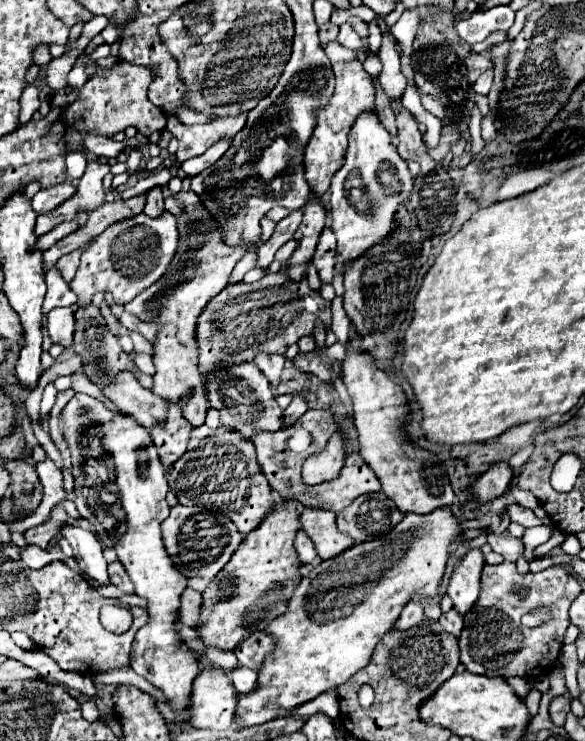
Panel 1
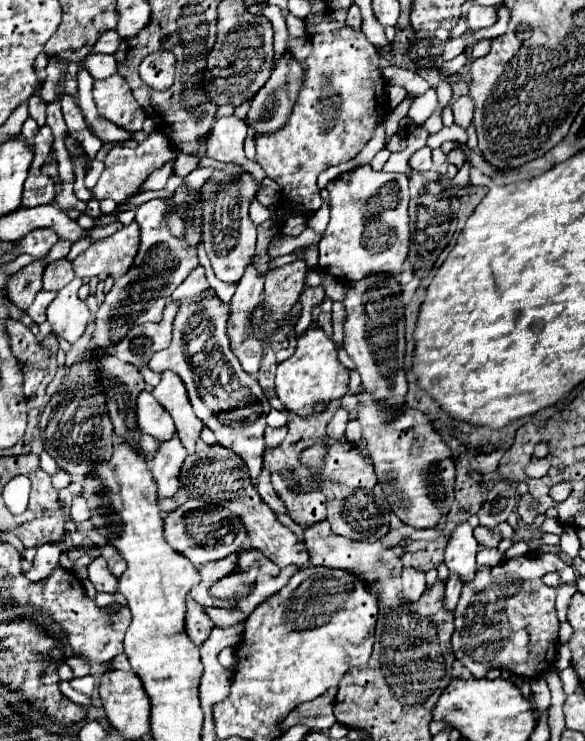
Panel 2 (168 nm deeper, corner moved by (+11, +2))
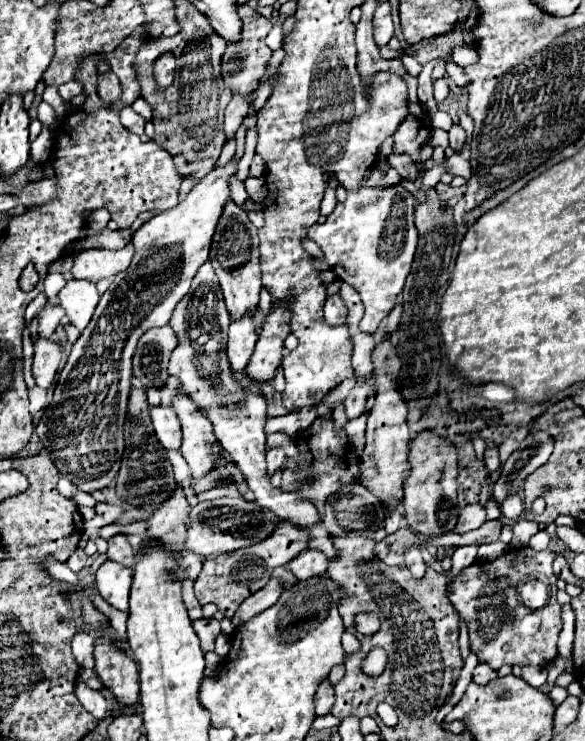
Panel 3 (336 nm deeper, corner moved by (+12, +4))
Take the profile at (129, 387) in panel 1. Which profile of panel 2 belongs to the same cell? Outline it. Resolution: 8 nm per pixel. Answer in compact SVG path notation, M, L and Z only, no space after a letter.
M145 390L137 396L137 426L159 442L169 440L169 436L175 434L175 424L169 412L165 412L165 408L157 404L153 394Z

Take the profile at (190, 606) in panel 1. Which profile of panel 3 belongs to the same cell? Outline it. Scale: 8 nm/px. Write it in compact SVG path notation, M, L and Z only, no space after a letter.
M202 618L202 620L194 622L194 630L200 638L200 648L204 652L214 650L214 640L220 634L220 622L214 618Z

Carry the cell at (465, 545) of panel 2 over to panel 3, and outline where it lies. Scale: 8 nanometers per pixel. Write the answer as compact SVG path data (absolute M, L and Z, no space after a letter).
M470 504L460 512L460 518L458 518L454 532L458 532L458 534L470 532L474 528L480 528L484 522L486 522L486 508L480 504Z

